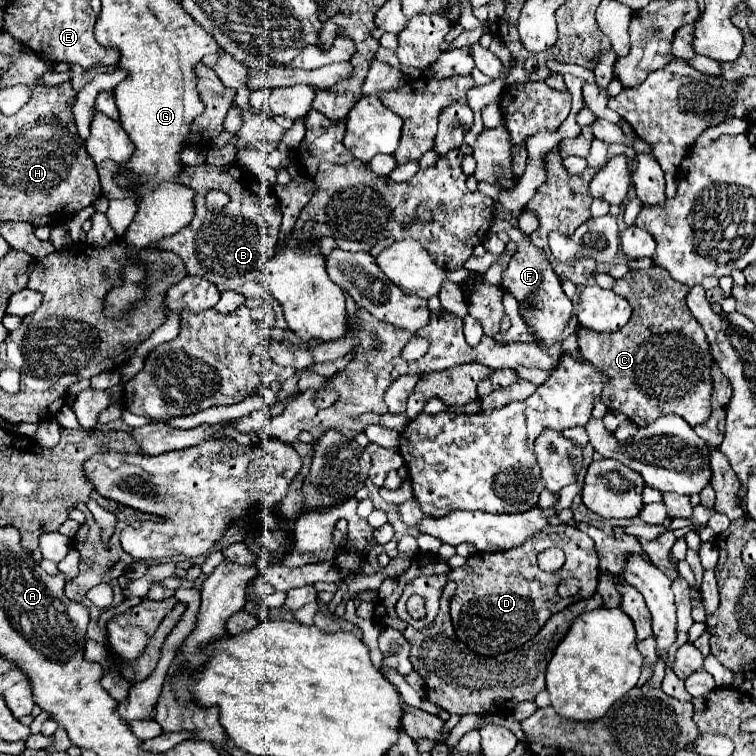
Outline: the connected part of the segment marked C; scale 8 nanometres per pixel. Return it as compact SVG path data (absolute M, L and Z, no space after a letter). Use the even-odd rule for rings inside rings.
M654 265L618 279L614 293L628 299L634 309L628 325L616 333L582 329L578 337L580 353L610 377L602 391L606 407L622 411L640 427L668 413L680 415L692 427L708 421L712 413L712 355L700 323L686 307L688 287L676 283L664 267Z

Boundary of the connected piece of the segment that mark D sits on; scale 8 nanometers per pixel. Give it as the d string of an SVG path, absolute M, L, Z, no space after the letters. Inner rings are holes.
M560 523L544 527L544 531L516 549L472 555L466 565L450 571L450 579L456 583L450 613L458 639L472 651L492 657L524 645L554 613L580 599L592 597L598 587L598 555L588 535L572 525ZM550 547L562 549L566 555L566 563L558 573L544 573L538 567L538 553ZM568 577L580 579L580 591L574 597L562 599L556 589L558 583Z

